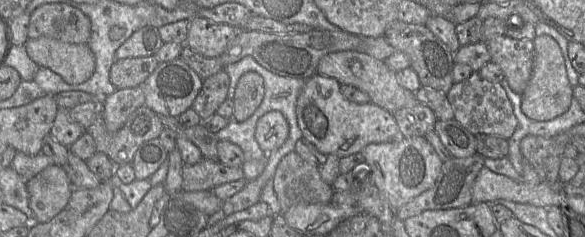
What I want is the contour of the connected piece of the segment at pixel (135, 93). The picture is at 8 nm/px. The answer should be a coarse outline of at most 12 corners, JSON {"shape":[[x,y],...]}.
{"shape":[[142,85],[104,98],[103,118],[111,133],[145,105]]}

